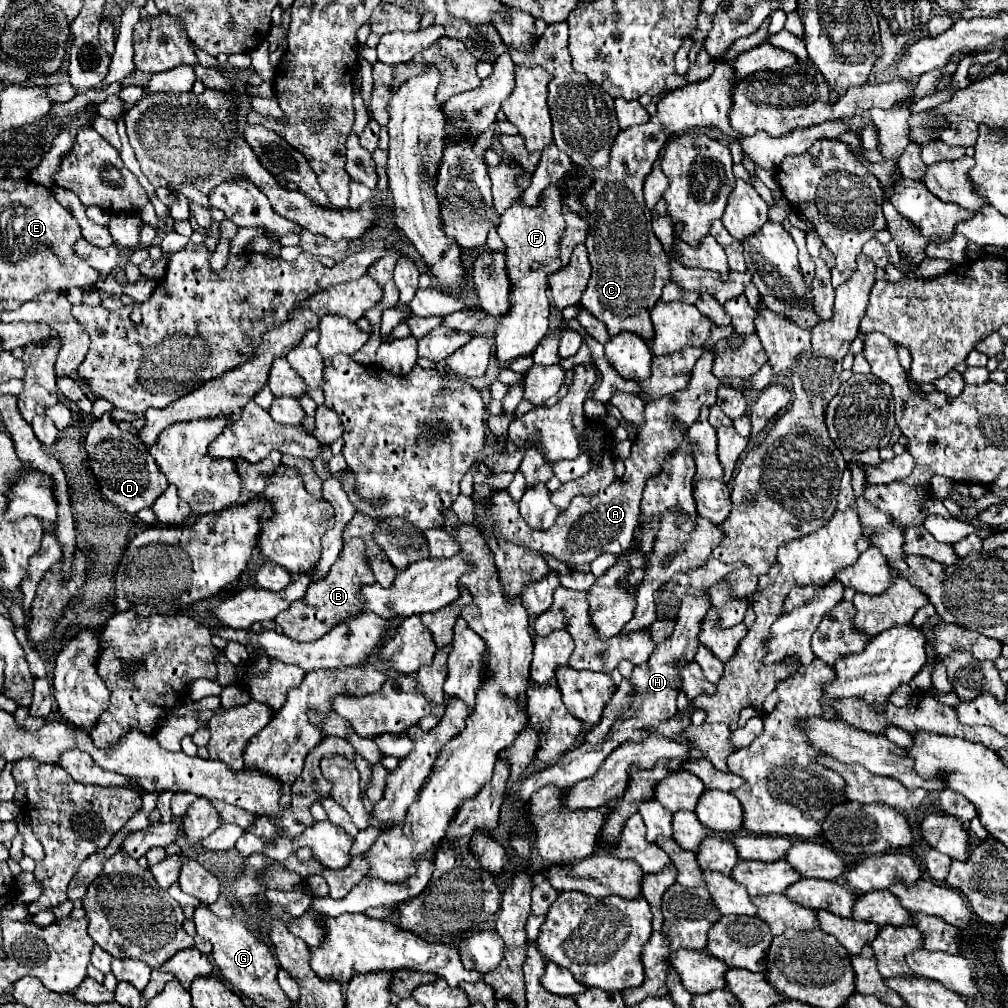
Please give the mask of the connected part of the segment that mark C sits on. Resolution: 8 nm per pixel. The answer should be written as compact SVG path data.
M716 64L716 70L708 80L668 92L658 102L656 116L646 124L622 130L612 144L610 162L604 168L594 170L592 186L582 196L582 204L594 214L594 230L586 240L592 278L580 304L606 324L610 336L634 332L642 340L654 338L650 310L660 300L664 284L670 282L670 268L668 256L652 232L650 210L646 208L642 186L666 140L674 134L678 136L698 126L716 126L724 134L736 138L736 132L732 132L732 126L728 124L728 108L732 108L730 102L734 92L730 68L730 64Z

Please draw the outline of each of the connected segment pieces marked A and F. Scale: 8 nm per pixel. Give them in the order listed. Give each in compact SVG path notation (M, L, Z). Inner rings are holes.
M706 350L692 370L688 388L646 404L644 428L640 428L640 434L632 444L632 454L624 462L626 474L594 496L576 496L570 508L562 510L556 522L546 532L532 530L524 522L518 512L518 504L506 490L502 490L500 496L496 496L496 500L492 502L492 516L480 516L480 508L476 508L474 526L478 526L478 530L484 534L504 536L506 540L512 540L514 544L520 544L524 548L532 548L534 552L550 554L564 564L584 564L592 562L604 552L622 554L624 550L628 550L632 546L636 520L640 520L640 500L646 482L662 472L664 460L672 456L672 452L676 452L684 438L684 432L698 420L700 408L716 404L716 390L720 384L716 384L716 376L712 374L714 358L716 352Z
M548 186L544 190L544 204L536 208L528 208L520 202L514 202L502 216L498 234L508 246L506 250L506 266L508 276L512 280L512 308L506 316L500 318L496 330L496 356L498 362L506 364L518 356L532 354L536 344L548 332L548 316L550 316L550 298L546 296L548 290L548 276L560 270L560 240L564 234L566 222L562 214L562 196L556 192L556 186ZM538 262L540 268L532 270L532 264Z

